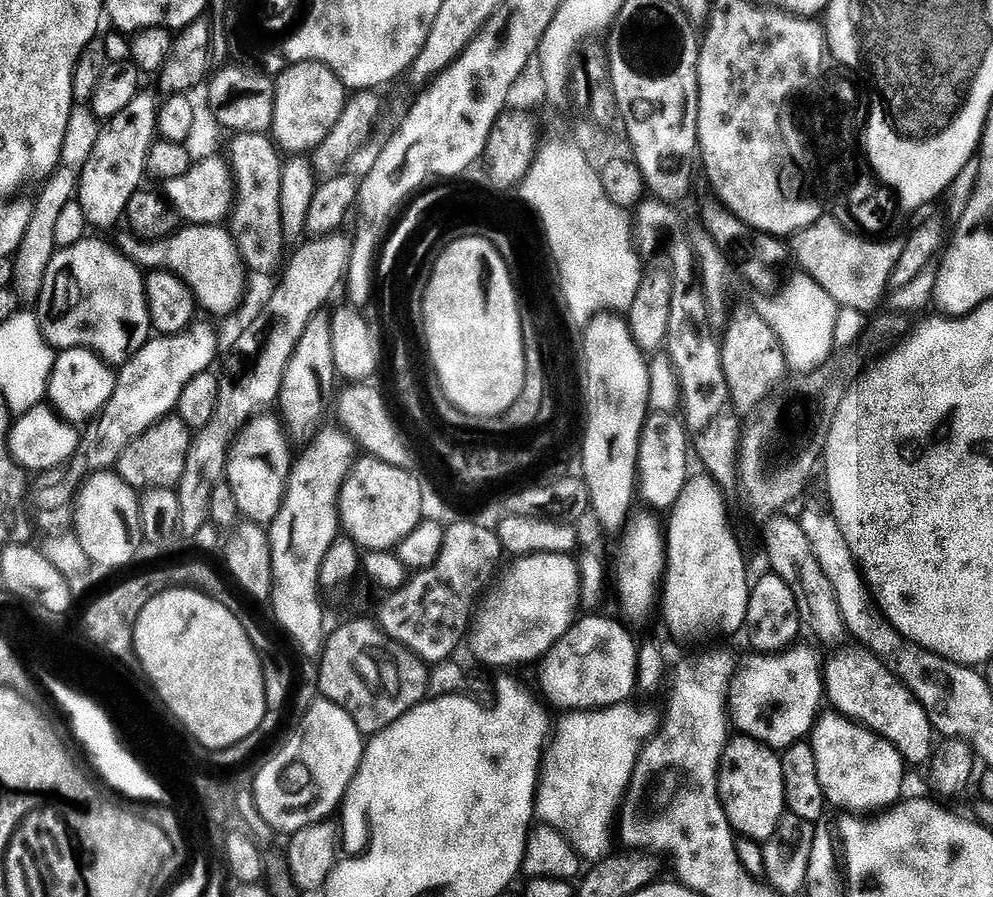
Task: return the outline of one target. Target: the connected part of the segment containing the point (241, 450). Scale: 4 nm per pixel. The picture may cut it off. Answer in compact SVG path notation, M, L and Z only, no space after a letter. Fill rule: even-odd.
M258 414L244 425L232 443L225 472L226 482L232 486L231 497L239 511L247 521L261 526L270 525L279 514L294 463L283 423L277 417L266 415Z

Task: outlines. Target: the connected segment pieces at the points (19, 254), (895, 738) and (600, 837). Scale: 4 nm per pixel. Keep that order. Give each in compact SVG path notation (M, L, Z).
M64 168L57 169L47 177L43 183L43 190L34 204L34 212L31 222L25 232L25 236L14 256L13 261L13 289L17 301L24 306L36 301L44 290L46 278L49 277L49 264L54 253L58 250L55 240L56 226L64 207L75 199L79 189L79 175Z
M861 646L835 649L823 665L826 700L835 711L888 740L909 765L927 765L933 758L934 729L918 698L881 657Z
M625 702L616 704L613 708L598 708L595 710L572 710L561 720L557 719L554 724L554 731L550 736L550 743L547 745L540 769L540 782L536 793L536 816L545 824L549 824L551 828L556 828L562 835L572 843L572 849L575 850L580 857L589 862L602 861L609 855L608 847L612 844L612 836L614 840L614 825L618 820L618 813L624 803L624 797L632 782L632 772L636 768L636 761L640 759L641 751L645 744L656 735L662 724L661 713L656 713L652 708L639 708L636 702Z

